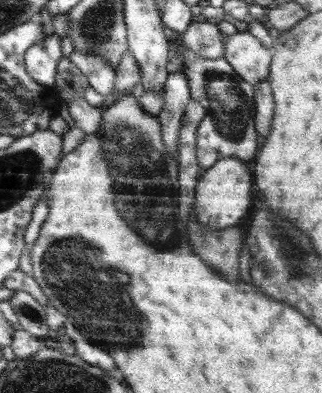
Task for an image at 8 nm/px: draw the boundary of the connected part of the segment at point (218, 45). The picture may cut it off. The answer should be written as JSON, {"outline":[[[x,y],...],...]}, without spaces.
{"outline":[[[192,22],[183,32],[185,47],[207,59],[224,56],[224,36],[216,24]]]}

